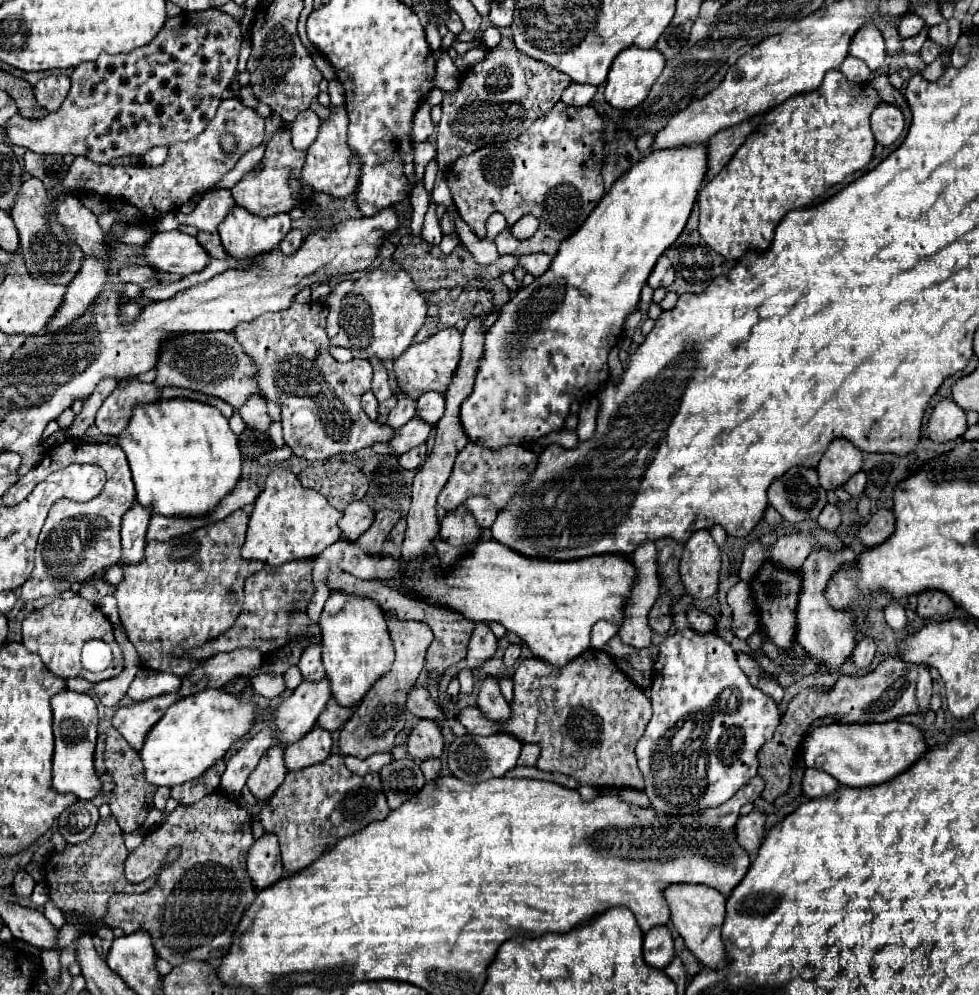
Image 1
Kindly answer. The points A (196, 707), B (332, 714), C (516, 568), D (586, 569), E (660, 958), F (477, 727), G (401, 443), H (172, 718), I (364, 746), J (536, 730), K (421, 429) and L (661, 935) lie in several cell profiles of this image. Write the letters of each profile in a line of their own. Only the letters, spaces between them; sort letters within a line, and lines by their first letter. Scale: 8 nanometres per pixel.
A H
B
C D
E L
F J
G K
I

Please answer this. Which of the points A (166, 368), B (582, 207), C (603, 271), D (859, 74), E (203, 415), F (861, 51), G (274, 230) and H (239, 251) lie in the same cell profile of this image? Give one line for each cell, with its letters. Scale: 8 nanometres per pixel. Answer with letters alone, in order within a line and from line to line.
A
B
C
D
E
F
G H

